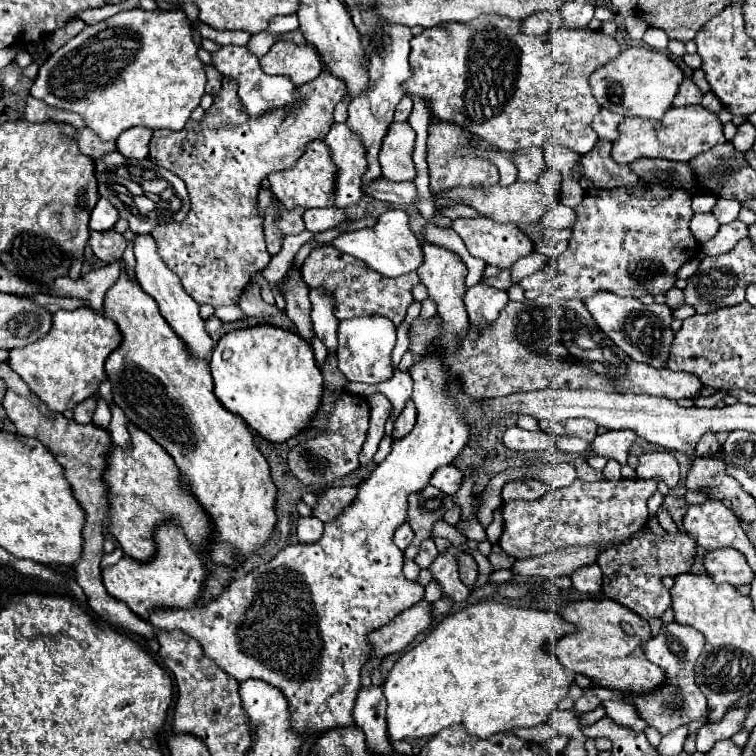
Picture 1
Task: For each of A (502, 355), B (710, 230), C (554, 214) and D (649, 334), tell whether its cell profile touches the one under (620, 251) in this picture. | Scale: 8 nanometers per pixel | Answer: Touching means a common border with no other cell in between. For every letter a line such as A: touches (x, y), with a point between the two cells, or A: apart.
A: touches (566, 298)
B: touches (692, 232)
C: touches (575, 218)
D: touches (610, 291)

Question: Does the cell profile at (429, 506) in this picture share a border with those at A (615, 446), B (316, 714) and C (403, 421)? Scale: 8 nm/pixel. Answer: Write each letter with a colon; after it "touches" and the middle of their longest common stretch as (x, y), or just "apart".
A: apart
B: touches (408, 498)
C: apart

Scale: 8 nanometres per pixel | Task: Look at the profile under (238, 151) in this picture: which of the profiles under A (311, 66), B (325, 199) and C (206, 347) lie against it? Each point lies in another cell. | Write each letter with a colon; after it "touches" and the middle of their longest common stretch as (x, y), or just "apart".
A: touches (312, 79)
B: touches (296, 160)
C: touches (172, 271)

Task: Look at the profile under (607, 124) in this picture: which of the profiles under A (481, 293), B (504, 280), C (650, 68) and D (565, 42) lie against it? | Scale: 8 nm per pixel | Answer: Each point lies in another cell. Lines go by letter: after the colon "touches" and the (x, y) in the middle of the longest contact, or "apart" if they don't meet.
A: apart
B: apart
C: touches (613, 111)
D: touches (592, 124)

